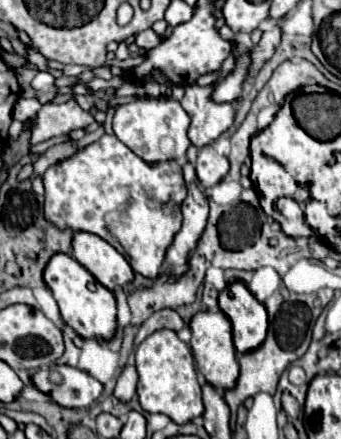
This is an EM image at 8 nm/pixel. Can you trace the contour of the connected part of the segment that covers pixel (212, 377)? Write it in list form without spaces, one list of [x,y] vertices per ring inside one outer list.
[[[197,312],[191,318],[191,348],[193,348],[193,356],[195,362],[203,374],[203,378],[213,384],[215,388],[233,388],[237,374],[239,374],[239,364],[237,364],[237,352],[233,346],[233,328],[229,318],[223,312]]]

